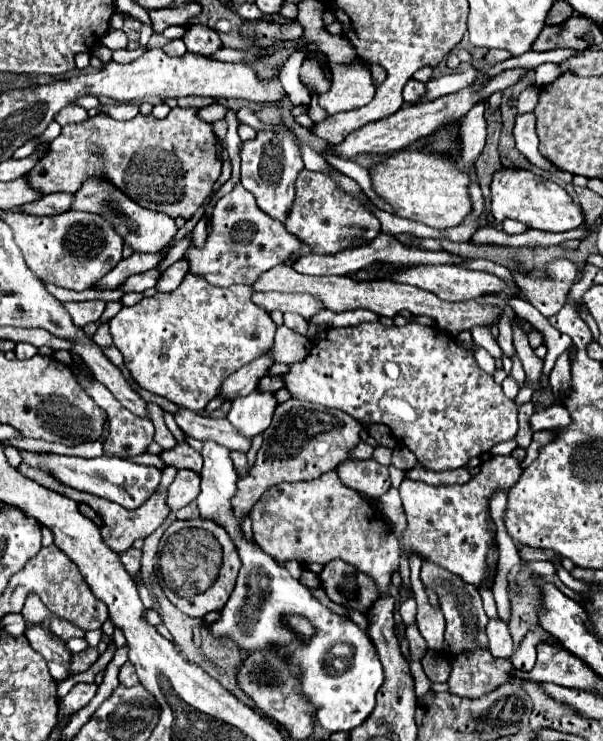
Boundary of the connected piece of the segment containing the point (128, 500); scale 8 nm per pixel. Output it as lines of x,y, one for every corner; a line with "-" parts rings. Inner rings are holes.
19,450
23,464
29,464
33,468
45,470
53,474
61,484
71,486
81,492
89,492
95,496
105,496
107,500
115,500
127,510
139,508
145,500
151,498
155,492
163,470
155,466
145,466
145,464
135,464
125,458
113,458
113,456
99,456
99,458
75,458
75,456
59,456
59,454
45,454
45,452
29,452
29,450

